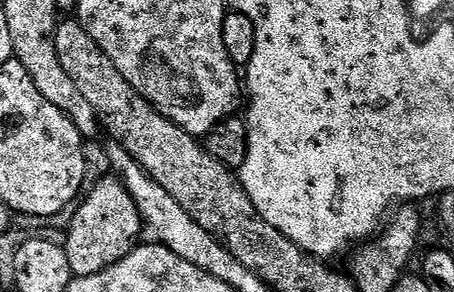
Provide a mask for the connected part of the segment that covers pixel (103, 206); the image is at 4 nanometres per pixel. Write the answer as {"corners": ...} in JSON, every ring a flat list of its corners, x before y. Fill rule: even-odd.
{"corners":[[110,175,100,180,89,193,87,190,67,228,65,251,73,276,93,276,94,273,116,264,137,246,137,237,142,228,143,220,123,183]]}

